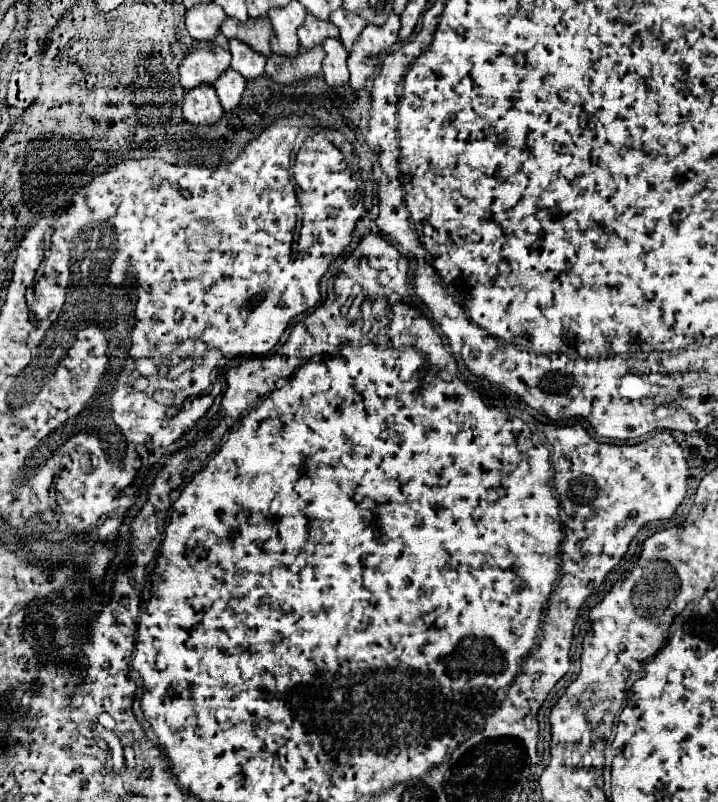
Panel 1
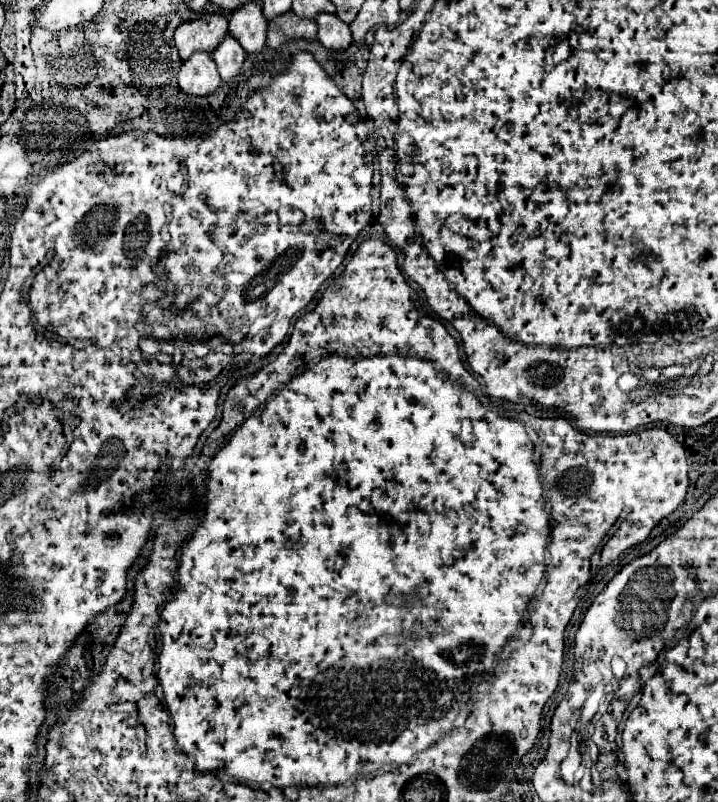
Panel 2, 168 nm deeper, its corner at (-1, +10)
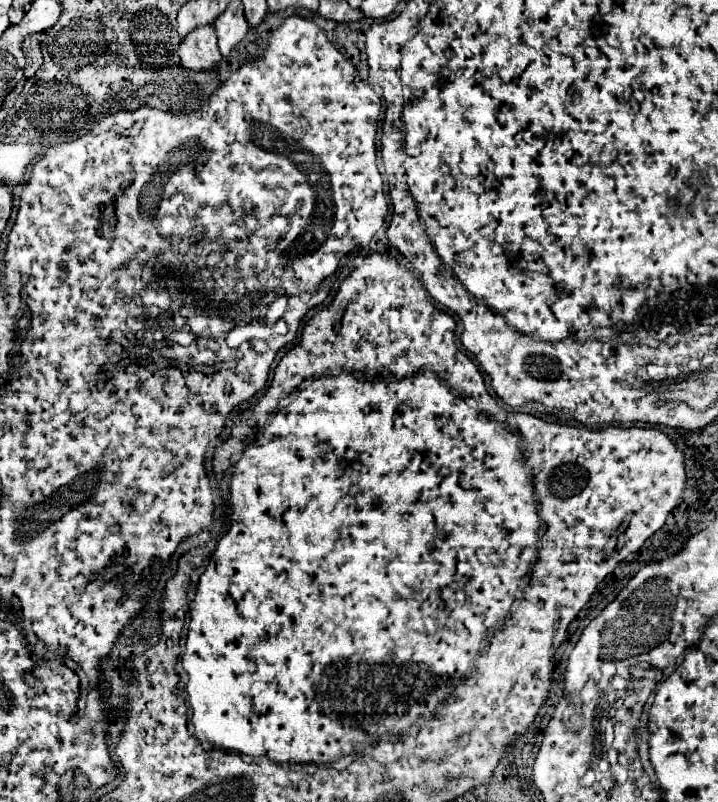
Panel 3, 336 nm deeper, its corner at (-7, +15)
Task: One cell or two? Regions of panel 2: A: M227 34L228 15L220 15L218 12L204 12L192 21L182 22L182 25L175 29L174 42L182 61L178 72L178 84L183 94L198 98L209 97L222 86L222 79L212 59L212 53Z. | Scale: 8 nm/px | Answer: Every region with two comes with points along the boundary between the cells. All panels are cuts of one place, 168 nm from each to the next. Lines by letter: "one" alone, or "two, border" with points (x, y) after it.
A: two, border (211, 54), (201, 51), (194, 52), (182, 62)

